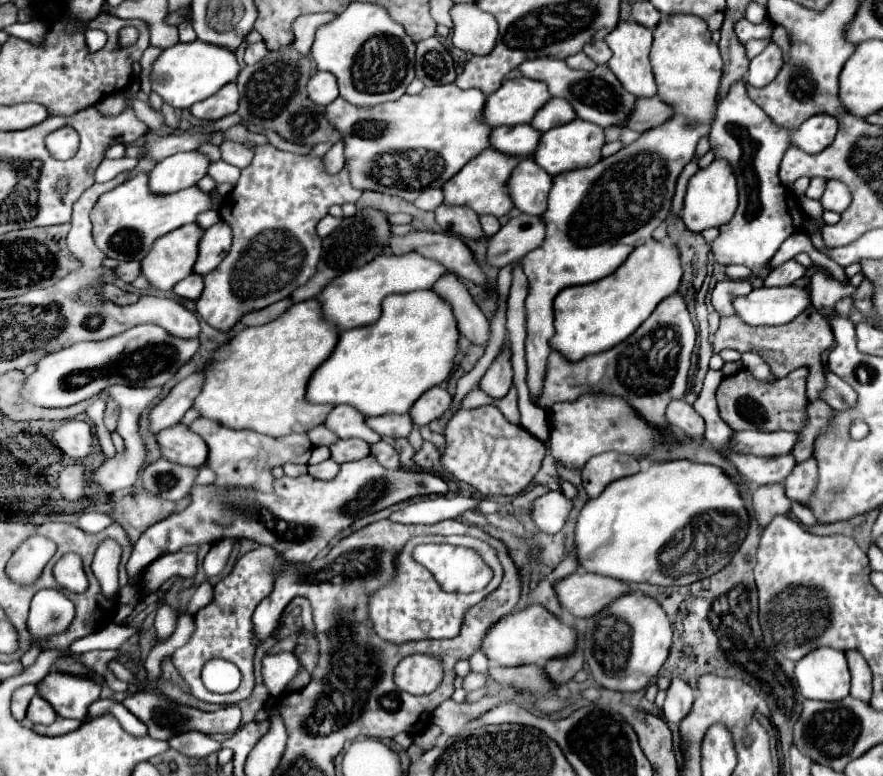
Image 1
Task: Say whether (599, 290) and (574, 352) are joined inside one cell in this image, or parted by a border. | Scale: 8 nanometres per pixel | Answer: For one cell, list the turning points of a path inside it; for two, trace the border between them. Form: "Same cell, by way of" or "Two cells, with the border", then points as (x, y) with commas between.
Same cell, by way of (601, 337)

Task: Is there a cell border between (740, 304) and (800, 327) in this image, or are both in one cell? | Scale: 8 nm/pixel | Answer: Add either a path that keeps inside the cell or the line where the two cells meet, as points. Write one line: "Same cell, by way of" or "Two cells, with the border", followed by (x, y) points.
Two cells, with the border (736, 314), (744, 323), (754, 327), (776, 326), (789, 323), (811, 306)

